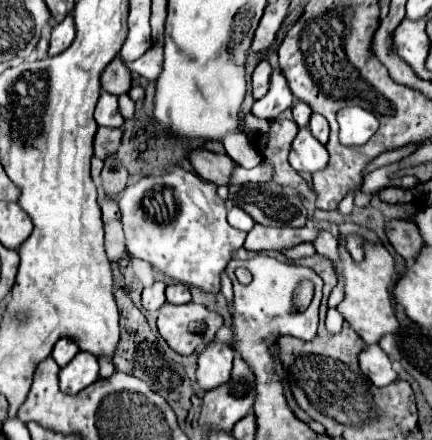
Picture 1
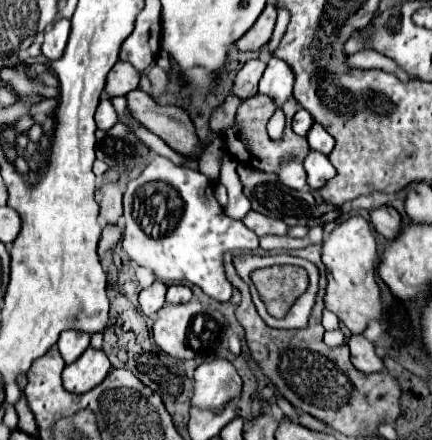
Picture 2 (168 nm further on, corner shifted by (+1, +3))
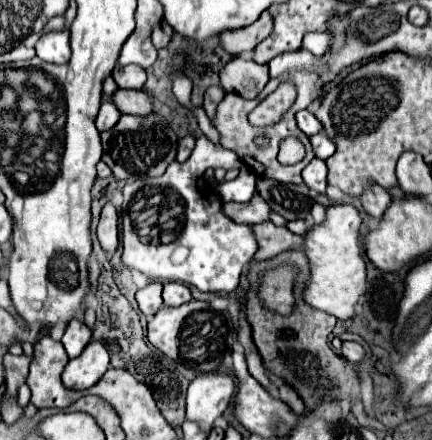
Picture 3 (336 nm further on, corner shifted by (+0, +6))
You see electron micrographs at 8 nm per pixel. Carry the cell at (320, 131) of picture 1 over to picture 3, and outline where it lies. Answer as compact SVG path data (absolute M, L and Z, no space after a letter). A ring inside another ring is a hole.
M318 132L316 136L310 138L310 144L312 144L312 150L314 150L314 156L320 158L320 160L326 160L334 154L336 146L328 140L328 136L324 132Z

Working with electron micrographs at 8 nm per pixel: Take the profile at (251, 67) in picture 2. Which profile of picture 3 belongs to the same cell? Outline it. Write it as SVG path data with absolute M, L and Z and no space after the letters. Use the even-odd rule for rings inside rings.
M232 58L220 70L220 86L226 92L240 94L242 98L256 98L268 84L268 66L256 64L246 58Z

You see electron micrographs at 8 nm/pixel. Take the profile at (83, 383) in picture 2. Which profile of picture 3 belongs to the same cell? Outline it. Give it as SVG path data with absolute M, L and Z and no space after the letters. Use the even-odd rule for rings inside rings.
M90 342L84 352L70 360L62 372L62 384L70 390L88 390L108 370L108 350L100 342Z

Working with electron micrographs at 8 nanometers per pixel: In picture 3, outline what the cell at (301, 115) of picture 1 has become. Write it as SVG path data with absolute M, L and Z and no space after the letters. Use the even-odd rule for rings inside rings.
M300 110L300 112L296 114L296 120L298 120L298 128L300 128L306 136L314 136L314 134L318 134L318 132L322 130L318 118L316 118L314 114L310 114L308 110Z

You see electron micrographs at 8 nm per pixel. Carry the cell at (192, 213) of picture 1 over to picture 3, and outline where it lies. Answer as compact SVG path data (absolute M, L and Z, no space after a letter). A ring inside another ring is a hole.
M202 134L186 162L172 162L162 176L138 178L124 186L120 212L124 266L140 270L150 280L182 282L202 292L236 290L242 268L252 260L258 246L252 228L228 220L222 212L222 200L206 184L204 172L218 166L242 168L232 150L224 150Z

